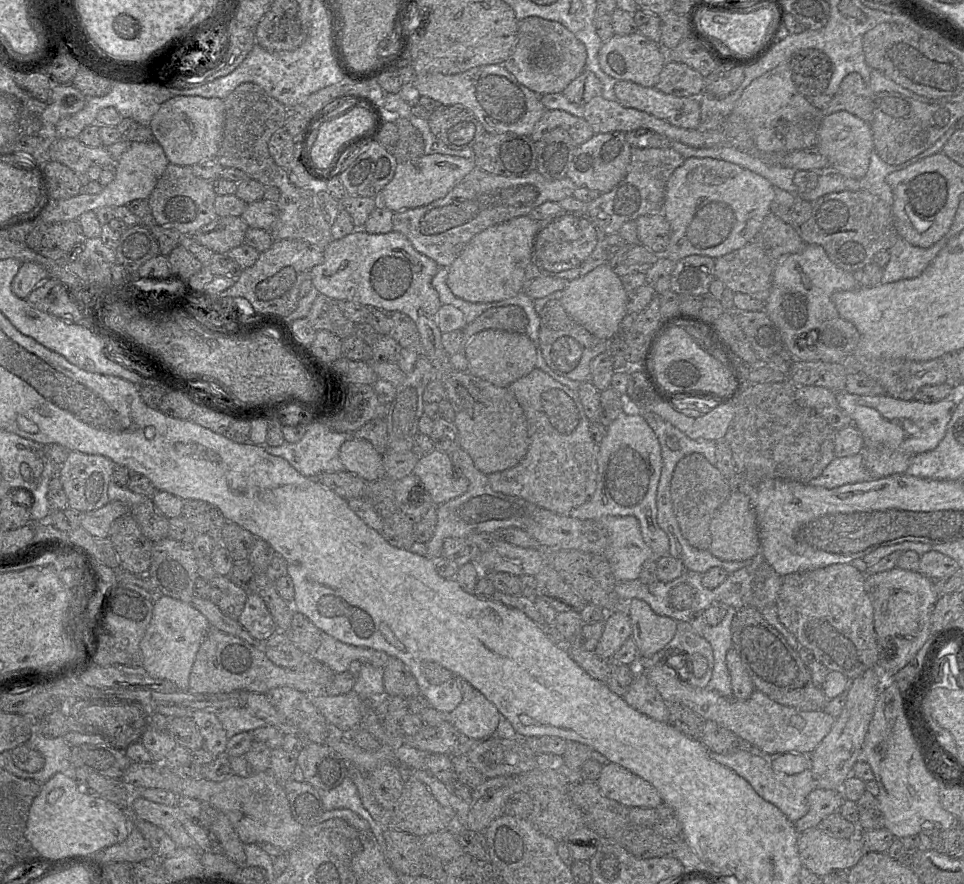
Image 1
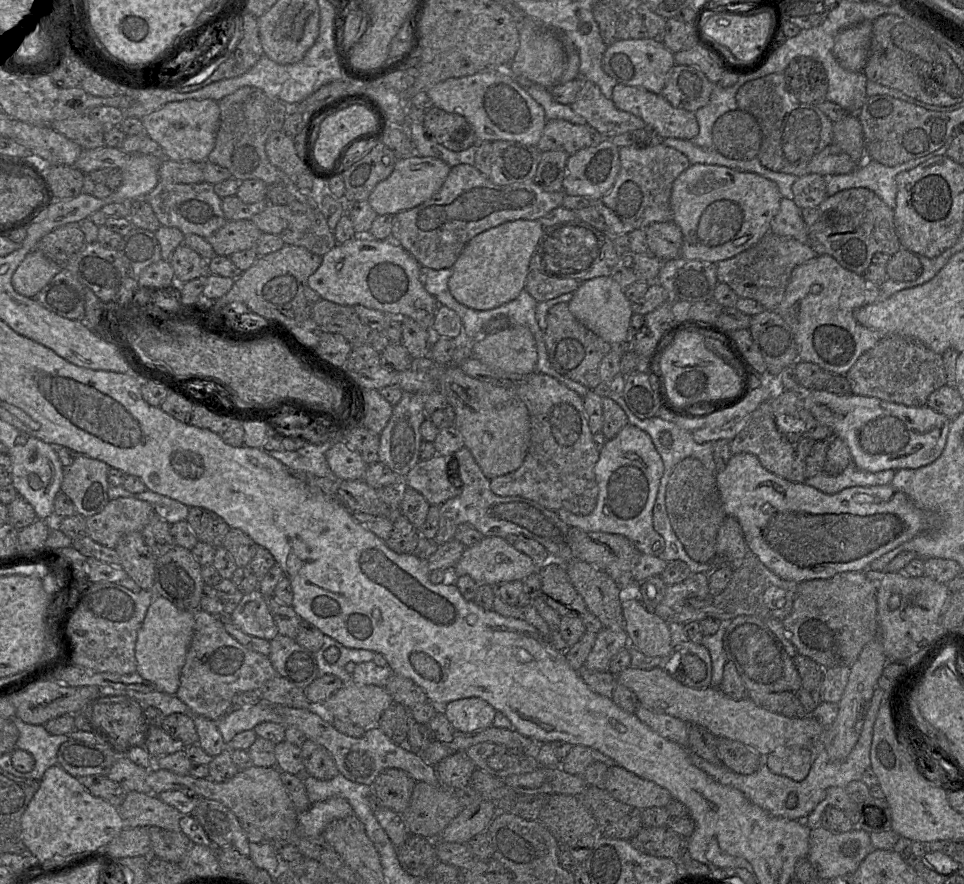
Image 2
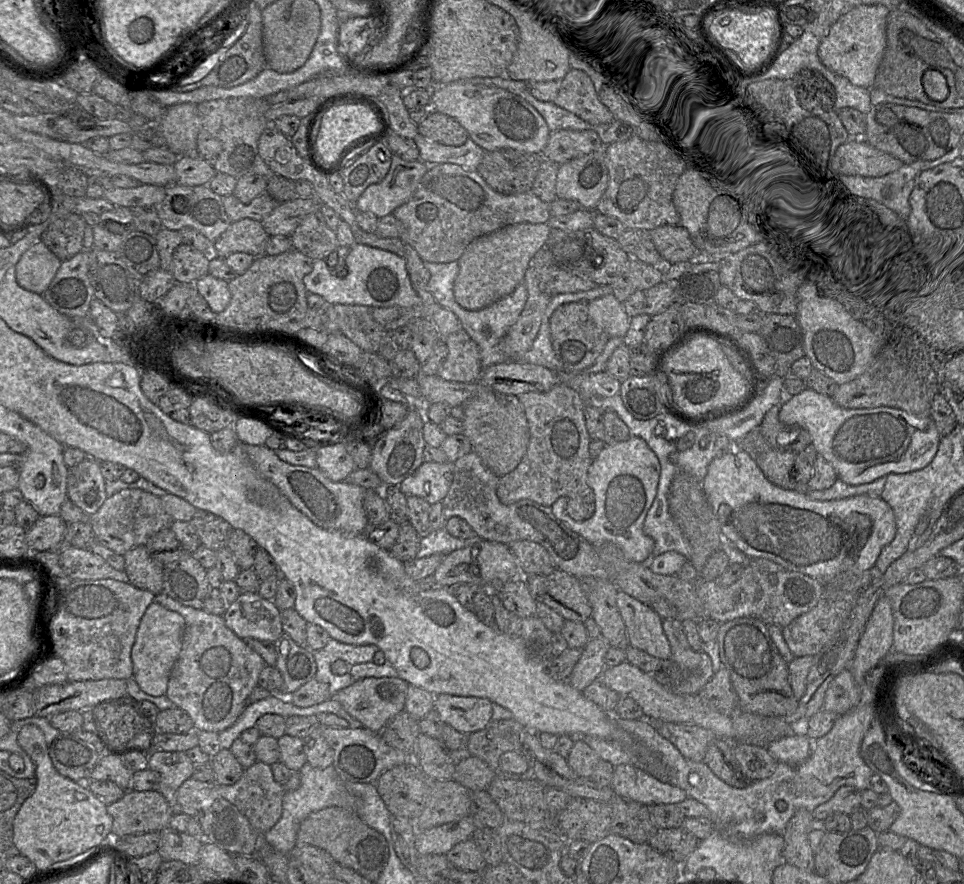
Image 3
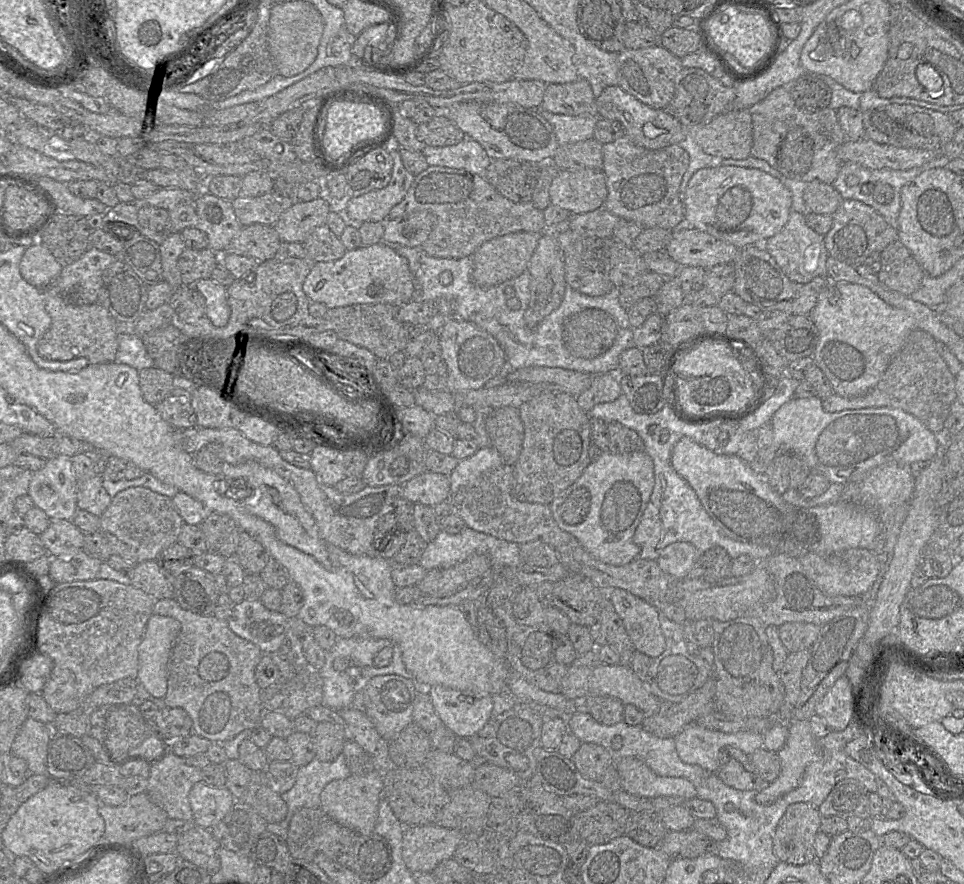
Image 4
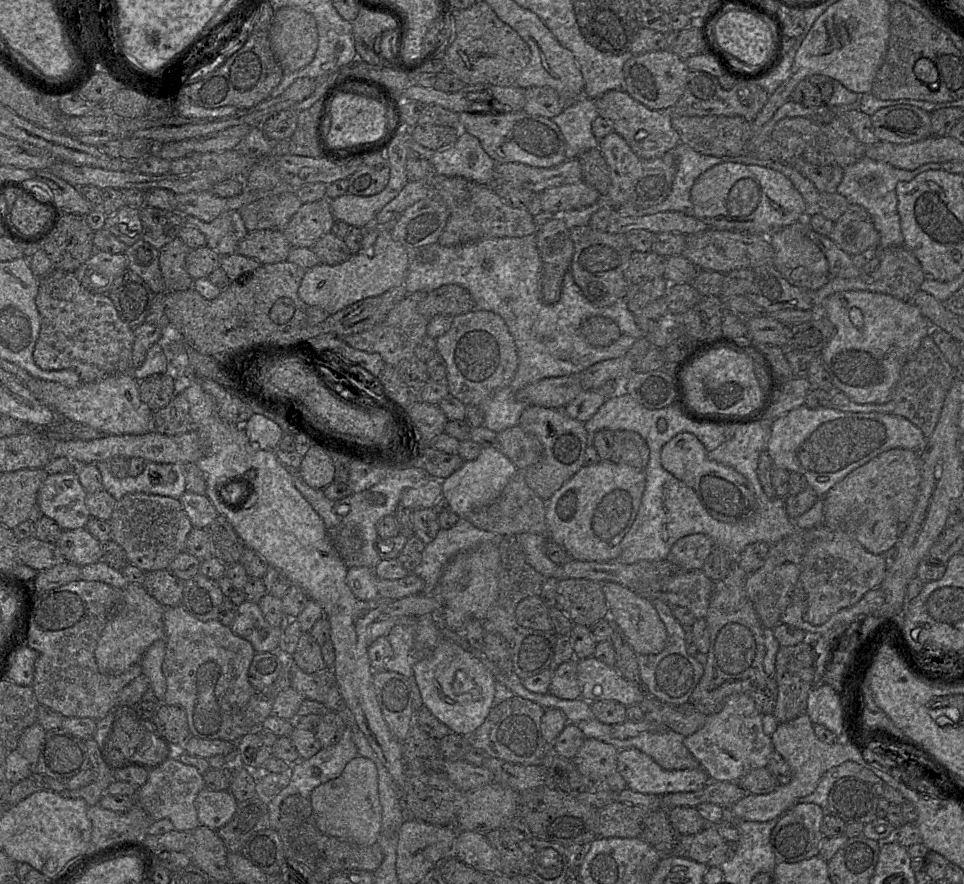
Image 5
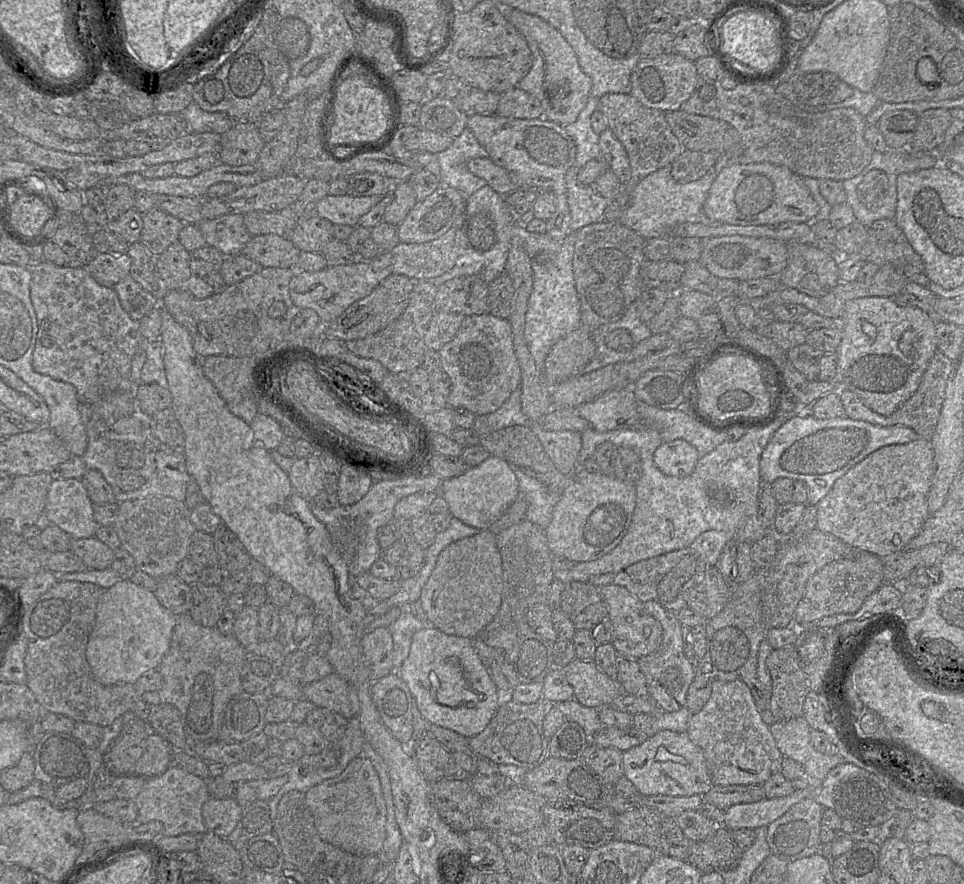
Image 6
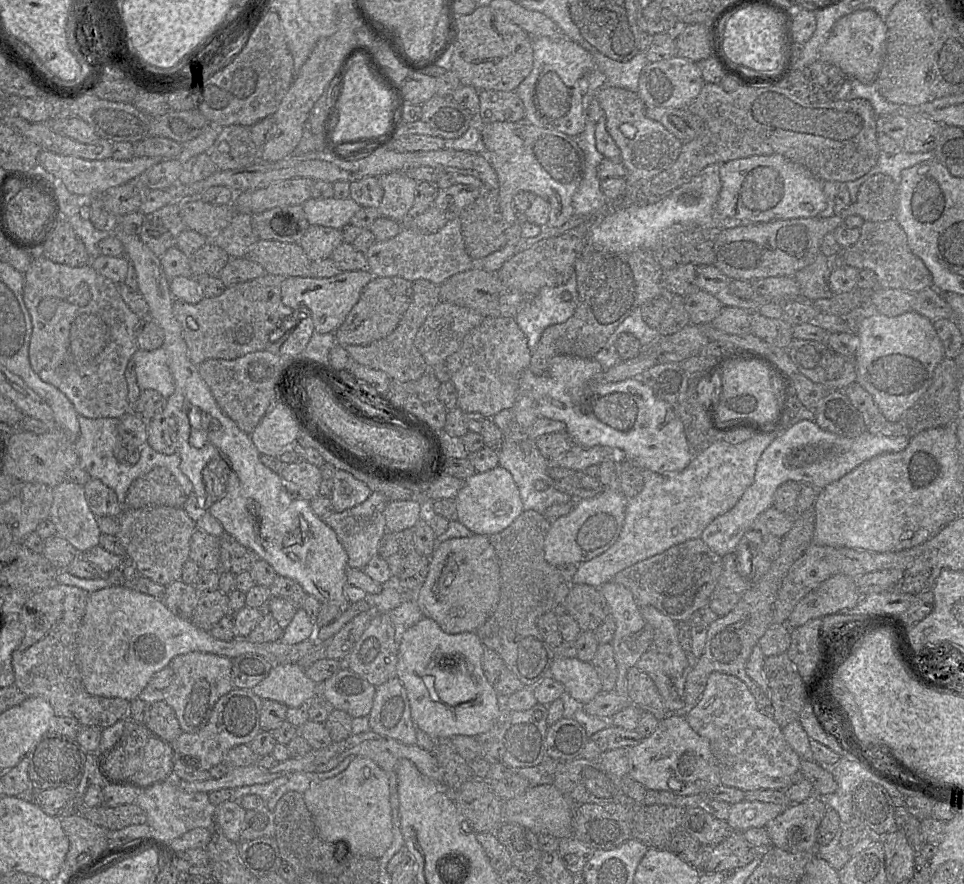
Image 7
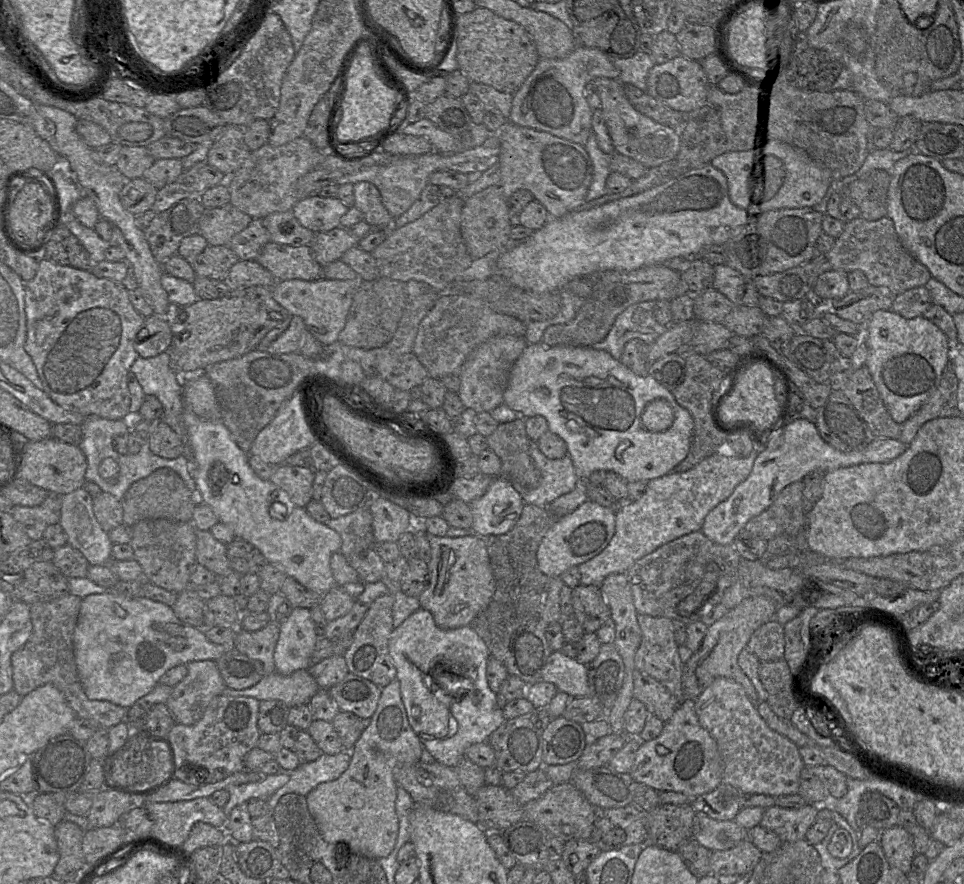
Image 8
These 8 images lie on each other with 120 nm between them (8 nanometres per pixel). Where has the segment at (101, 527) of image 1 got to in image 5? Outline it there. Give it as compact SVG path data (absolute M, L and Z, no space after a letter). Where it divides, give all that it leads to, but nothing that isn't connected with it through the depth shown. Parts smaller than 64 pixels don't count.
M145 493L125 494L116 502L112 515L107 521L111 527L111 540L124 549L128 563L138 567L145 573L169 570L174 558L185 551L187 535L193 528L179 499Z

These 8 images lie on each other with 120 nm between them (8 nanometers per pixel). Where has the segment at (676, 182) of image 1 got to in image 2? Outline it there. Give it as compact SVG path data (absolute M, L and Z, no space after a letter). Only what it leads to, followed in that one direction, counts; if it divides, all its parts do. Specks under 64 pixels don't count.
M691 164L674 180L670 198L672 221L683 234L679 257L717 263L743 252L770 232L781 198L777 184L755 172Z

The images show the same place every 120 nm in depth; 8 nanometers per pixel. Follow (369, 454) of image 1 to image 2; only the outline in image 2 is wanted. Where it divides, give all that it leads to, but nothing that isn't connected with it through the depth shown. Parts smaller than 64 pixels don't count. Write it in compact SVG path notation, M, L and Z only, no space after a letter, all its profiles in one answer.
M337 442L326 452L326 460L337 480L363 480L368 465L343 442Z

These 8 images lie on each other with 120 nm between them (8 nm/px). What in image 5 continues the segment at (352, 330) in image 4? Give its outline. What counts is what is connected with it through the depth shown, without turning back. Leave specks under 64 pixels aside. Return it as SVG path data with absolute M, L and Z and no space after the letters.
M417 291L407 294L379 324L356 334L342 336L344 343L349 346L379 354L386 364L397 365L403 359L414 359L414 350L421 339L427 335L427 324L429 318L418 311L419 302L428 292Z

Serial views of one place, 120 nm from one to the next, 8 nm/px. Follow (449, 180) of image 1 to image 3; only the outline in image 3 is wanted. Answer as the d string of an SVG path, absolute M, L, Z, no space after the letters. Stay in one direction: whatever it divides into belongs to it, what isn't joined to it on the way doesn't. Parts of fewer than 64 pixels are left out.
M392 156L390 169L378 184L369 186L354 203L356 212L365 212L382 218L407 202L428 170L421 160L405 161Z

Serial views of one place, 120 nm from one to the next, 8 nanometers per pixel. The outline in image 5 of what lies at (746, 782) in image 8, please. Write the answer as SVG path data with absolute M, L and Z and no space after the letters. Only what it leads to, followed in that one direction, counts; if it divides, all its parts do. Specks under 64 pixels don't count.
M731 695L722 711L708 715L703 727L685 737L683 744L699 761L711 781L737 782L749 771L766 767L775 751L771 736L764 733L762 717L750 696Z

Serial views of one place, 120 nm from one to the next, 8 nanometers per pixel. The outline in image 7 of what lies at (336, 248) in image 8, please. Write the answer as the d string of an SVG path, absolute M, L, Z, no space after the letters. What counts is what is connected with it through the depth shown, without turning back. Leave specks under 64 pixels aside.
M309 225L299 244L311 261L330 258L333 250L343 242L341 229Z

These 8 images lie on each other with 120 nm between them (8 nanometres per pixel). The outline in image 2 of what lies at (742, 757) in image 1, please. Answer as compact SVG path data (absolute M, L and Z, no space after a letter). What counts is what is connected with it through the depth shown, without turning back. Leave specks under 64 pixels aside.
M876 686L874 694L868 704L862 729L859 738L849 753L843 760L833 760L823 748L820 741L820 748L816 750L816 755L807 777L802 781L794 781L789 777L774 774L768 765L761 763L759 769L751 775L736 773L724 765L713 765L693 752L689 752L689 757L694 766L704 771L707 775L722 785L730 786L741 791L747 799L773 816L789 820L804 821L805 818L824 800L826 791L831 787L846 787L854 780L861 780L862 774L870 766L870 747L872 742L872 732L878 710L886 693Z

